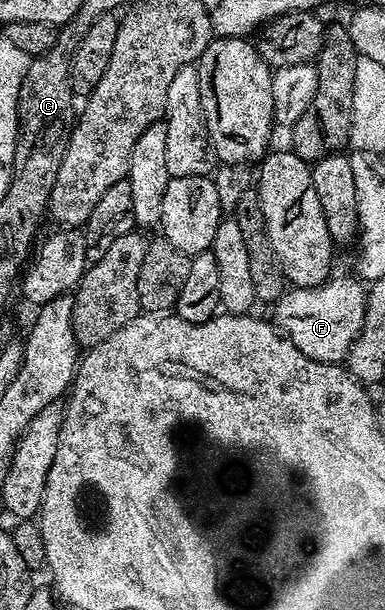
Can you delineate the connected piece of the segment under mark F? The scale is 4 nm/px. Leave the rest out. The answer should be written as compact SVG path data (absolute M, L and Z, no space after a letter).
M334 276L310 289L293 287L287 289L274 304L275 325L309 359L320 363L341 363L358 338L366 315L368 292L365 285L354 278Z

